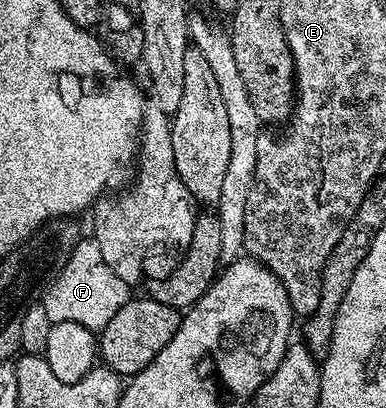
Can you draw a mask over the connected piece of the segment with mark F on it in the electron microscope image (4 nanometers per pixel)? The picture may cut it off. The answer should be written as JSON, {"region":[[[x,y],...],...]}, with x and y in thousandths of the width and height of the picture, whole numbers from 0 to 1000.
{"region":[[[210,591],[197,598],[194,615],[176,625],[163,650],[137,676],[135,691],[111,711],[104,740],[130,787],[161,792],[192,787],[225,801],[231,811],[254,816],[316,757],[316,748],[337,730],[334,696],[316,691],[264,640],[264,620],[254,620],[246,593]]]}

